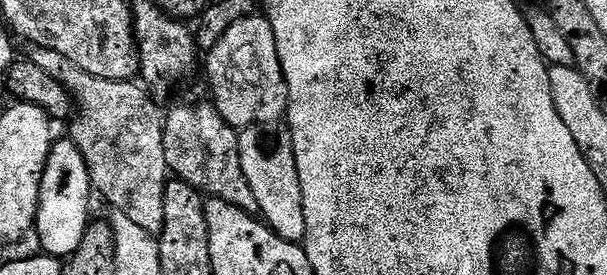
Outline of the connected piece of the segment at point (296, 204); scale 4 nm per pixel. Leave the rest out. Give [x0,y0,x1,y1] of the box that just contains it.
[240,127,306,244]

